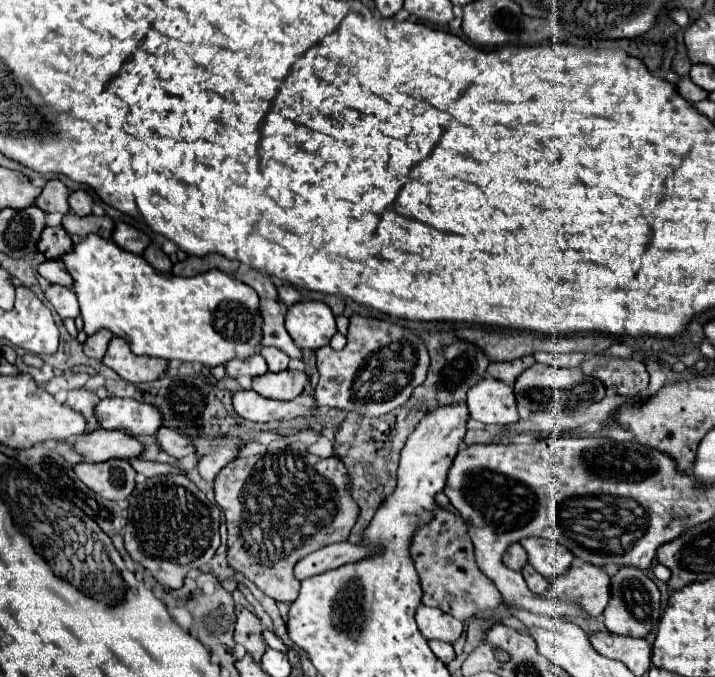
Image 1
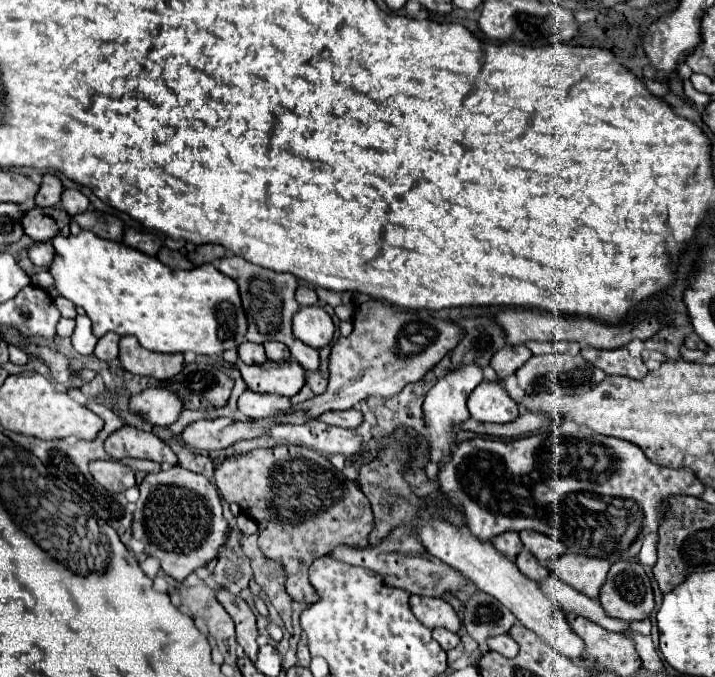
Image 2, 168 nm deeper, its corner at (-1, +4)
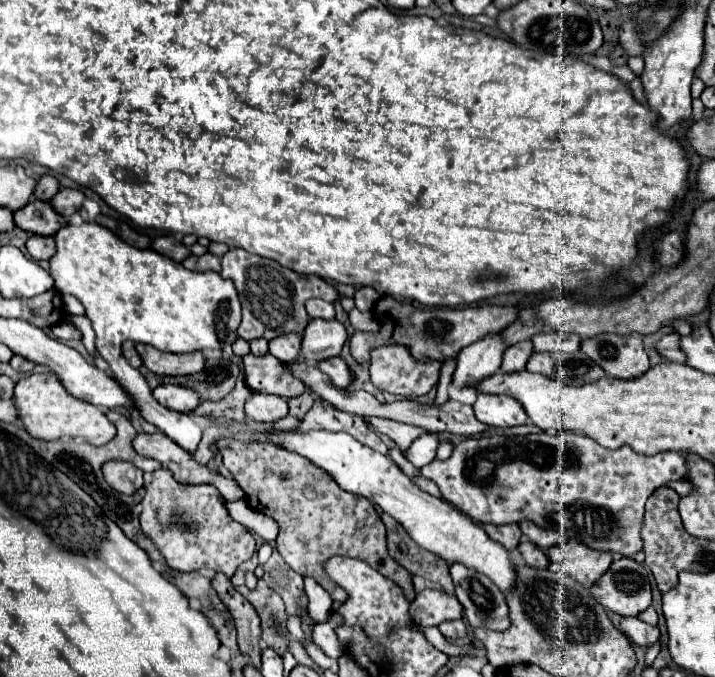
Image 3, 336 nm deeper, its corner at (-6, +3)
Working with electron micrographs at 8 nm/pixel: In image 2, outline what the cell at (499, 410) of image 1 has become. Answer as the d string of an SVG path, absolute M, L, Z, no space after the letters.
M482 381L468 397L470 415L484 423L508 423L518 417L518 405L500 381Z

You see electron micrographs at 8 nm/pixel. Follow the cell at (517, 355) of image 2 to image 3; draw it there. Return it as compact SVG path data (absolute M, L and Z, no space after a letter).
M523 340L523 342L517 342L517 344L509 346L505 350L505 354L503 354L501 370L503 372L519 372L519 370L523 370L531 354L533 354L531 340Z

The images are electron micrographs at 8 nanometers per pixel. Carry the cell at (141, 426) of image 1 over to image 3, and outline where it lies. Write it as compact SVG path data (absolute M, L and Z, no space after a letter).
M161 384L153 390L153 398L171 410L177 412L193 412L199 406L199 394L185 386L175 384Z

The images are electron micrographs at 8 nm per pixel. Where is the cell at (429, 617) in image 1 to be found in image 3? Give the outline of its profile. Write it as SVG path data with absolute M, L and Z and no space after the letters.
M423 590L411 604L409 614L415 624L439 626L445 620L463 618L463 608L455 596L443 590Z

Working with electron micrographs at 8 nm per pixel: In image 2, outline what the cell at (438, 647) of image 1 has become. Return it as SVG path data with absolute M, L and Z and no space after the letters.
M434 629L432 637L434 637L434 641L438 641L438 645L444 651L450 651L450 649L454 649L460 643L460 637L456 633L448 633L446 629Z

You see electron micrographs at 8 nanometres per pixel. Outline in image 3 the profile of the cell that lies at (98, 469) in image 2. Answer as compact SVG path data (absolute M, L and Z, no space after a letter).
M105 462L103 474L117 492L135 494L139 488L143 488L143 472L129 462Z

